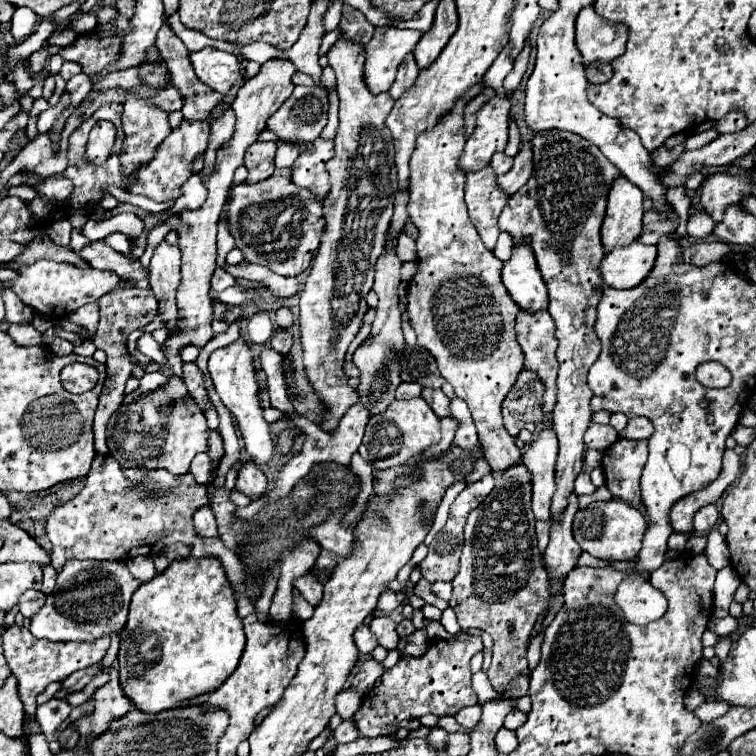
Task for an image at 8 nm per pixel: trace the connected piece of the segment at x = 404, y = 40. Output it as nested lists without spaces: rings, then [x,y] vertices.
[[[375,27],[373,39],[365,45],[365,81],[373,93],[389,91],[399,63],[415,49],[421,35],[415,29]]]

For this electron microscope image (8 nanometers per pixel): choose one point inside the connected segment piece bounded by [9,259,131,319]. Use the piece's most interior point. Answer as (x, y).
(53, 289)

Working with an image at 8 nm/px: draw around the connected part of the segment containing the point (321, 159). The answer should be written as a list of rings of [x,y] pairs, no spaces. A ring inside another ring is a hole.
[[[317,139],[315,143],[299,143],[299,145],[301,153],[307,149],[307,145],[315,145],[315,151],[311,155],[299,155],[299,159],[293,165],[291,179],[295,181],[295,185],[311,189],[315,199],[323,199],[329,191],[325,163],[333,157],[333,141]]]

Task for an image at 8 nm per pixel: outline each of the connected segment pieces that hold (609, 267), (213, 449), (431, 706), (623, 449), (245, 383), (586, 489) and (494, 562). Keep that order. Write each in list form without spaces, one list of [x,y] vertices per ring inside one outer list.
[[[631,243],[627,247],[615,247],[605,253],[599,265],[599,273],[605,285],[615,289],[631,289],[639,285],[653,269],[657,249],[653,245]]]
[[[209,429],[209,451],[207,451],[207,455],[215,463],[219,463],[219,459],[223,457],[223,439],[221,439],[221,433],[219,431]]]
[[[481,637],[467,639],[431,639],[427,651],[421,657],[403,655],[393,669],[383,673],[383,679],[377,687],[367,693],[351,717],[359,735],[363,737],[379,737],[393,735],[396,725],[403,719],[419,719],[427,713],[437,717],[455,715],[459,709],[477,705],[477,695],[471,689],[471,671],[469,661],[475,653],[481,651]]]
[[[617,439],[601,459],[605,485],[613,493],[631,505],[641,503],[639,477],[641,469],[647,461],[647,439],[643,441],[627,441]]]
[[[237,339],[235,343],[217,349],[209,355],[209,373],[215,385],[217,395],[221,397],[223,405],[231,411],[231,415],[237,421],[237,427],[243,435],[245,441],[245,451],[249,453],[251,461],[261,467],[263,463],[269,463],[273,453],[275,453],[275,445],[271,439],[271,425],[263,419],[263,409],[259,405],[259,397],[257,397],[257,383],[255,383],[255,375],[253,375],[253,355],[247,347],[247,343],[243,339]]]
[[[581,473],[577,479],[575,479],[575,493],[577,495],[591,495],[595,491],[595,485],[591,483],[589,475],[587,473]]]
[[[523,463],[513,465],[511,469],[505,469],[501,475],[497,475],[493,491],[477,509],[469,513],[465,525],[465,545],[461,553],[461,569],[451,585],[453,597],[449,605],[455,609],[461,629],[467,631],[471,627],[479,627],[493,637],[493,659],[491,667],[487,669],[487,677],[493,689],[501,697],[511,699],[529,695],[529,665],[525,651],[539,615],[549,607],[551,583],[537,549],[535,517],[531,513],[531,473]]]

